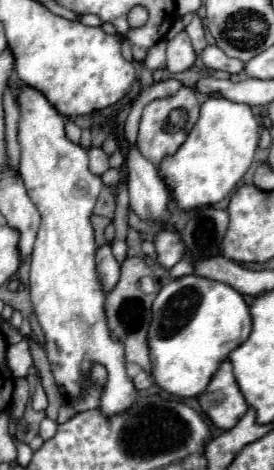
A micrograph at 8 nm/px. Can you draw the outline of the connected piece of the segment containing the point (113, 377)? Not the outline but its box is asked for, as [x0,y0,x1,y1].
[18,84,136,414]

